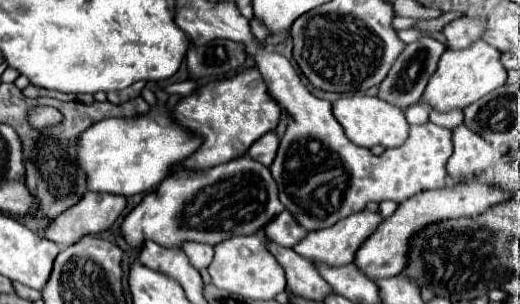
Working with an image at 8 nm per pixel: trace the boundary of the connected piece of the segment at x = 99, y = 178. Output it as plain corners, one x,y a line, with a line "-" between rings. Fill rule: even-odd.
158,89
155,95
155,110
125,119
97,121
77,137
77,165
87,177
87,191
123,197
151,191
169,175
175,163
183,161
199,147
199,137
171,119
171,111
165,106
169,95
163,89

